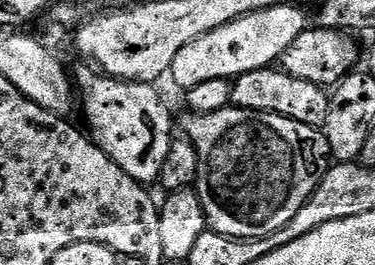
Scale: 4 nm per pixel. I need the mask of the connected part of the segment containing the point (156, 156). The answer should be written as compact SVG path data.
M82 67L86 69L73 70L72 81L76 86L76 97L82 100L82 113L86 116L85 128L88 130L89 136L92 138L94 144L99 145L99 147L104 151L104 155L108 155L108 159L112 159L112 163L116 163L116 167L120 167L120 171L124 171L124 175L128 175L132 179L136 179L144 186L150 187L158 181L158 176L160 175L160 167L164 167L164 158L168 155L168 147L170 146L172 138L176 133L176 125L170 122L170 109L168 106L162 102L162 97L160 94L154 90L155 86L153 84L147 83L145 81L121 81L118 77L107 77L105 73L93 68L93 67Z

